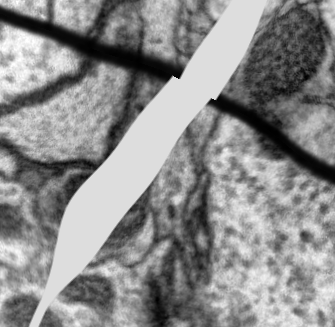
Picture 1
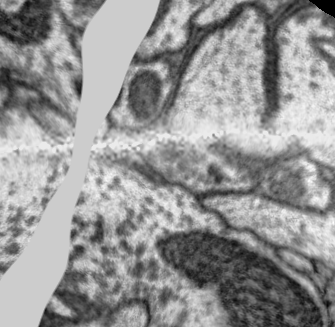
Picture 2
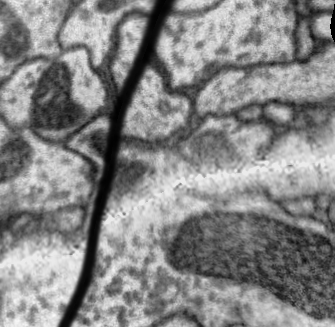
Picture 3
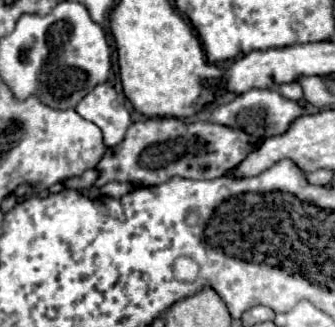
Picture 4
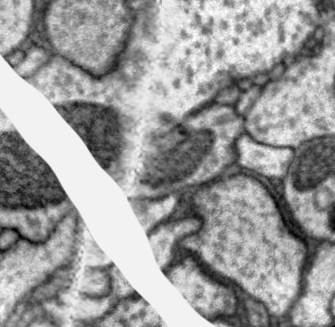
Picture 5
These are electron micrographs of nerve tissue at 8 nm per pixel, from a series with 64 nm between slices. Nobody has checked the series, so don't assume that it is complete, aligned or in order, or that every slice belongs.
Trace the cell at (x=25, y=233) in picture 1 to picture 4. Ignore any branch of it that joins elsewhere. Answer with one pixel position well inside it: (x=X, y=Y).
(x=62, y=57)

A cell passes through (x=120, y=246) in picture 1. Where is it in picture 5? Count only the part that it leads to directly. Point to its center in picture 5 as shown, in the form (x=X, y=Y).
(x=264, y=160)

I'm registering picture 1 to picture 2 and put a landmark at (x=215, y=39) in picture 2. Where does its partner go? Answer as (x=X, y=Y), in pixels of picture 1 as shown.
(x=25, y=148)

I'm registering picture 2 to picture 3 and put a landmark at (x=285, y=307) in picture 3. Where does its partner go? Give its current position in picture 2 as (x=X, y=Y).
(x=219, y=325)

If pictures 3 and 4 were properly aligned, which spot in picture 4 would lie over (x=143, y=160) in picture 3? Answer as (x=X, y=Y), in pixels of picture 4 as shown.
(x=180, y=138)

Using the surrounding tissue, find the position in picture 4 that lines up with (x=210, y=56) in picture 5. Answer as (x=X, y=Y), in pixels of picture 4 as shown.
(x=114, y=230)

